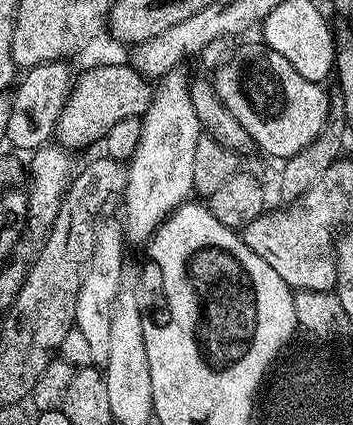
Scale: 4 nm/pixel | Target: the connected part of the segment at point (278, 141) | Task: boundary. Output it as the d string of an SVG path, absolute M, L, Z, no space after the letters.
M264 44L249 46L230 62L223 63L218 68L217 75L212 75L211 81L227 112L231 112L231 116L235 116L235 120L239 120L243 128L247 128L247 136L251 136L254 147L273 158L279 158L278 160L291 158L307 148L319 136L329 119L331 100L321 91L322 83L307 80L307 76L299 76L299 72L291 68L290 62L283 60L279 52Z

